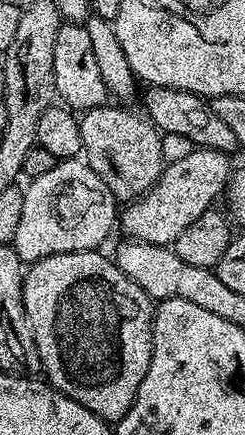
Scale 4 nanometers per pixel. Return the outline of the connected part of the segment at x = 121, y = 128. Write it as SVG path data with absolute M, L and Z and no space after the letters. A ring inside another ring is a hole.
M128 107L93 108L80 117L83 159L113 192L118 202L132 202L145 195L161 176L166 162L161 149L162 133L144 115L128 112Z

